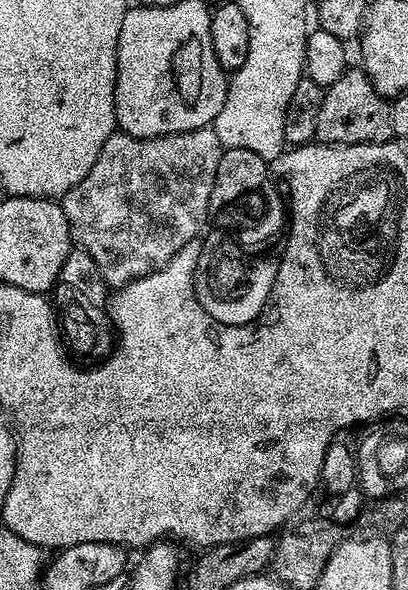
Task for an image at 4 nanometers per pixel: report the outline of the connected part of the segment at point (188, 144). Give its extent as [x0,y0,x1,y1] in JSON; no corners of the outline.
[62,126,221,289]

